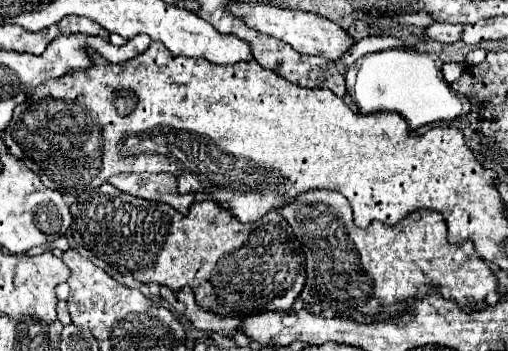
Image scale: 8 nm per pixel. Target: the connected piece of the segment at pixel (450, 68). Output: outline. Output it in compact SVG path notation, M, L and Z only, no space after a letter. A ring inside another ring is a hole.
M448 62L442 66L444 79L446 82L450 82L450 84L452 84L458 76L462 76L462 72L464 72L464 66L458 64L458 62Z

